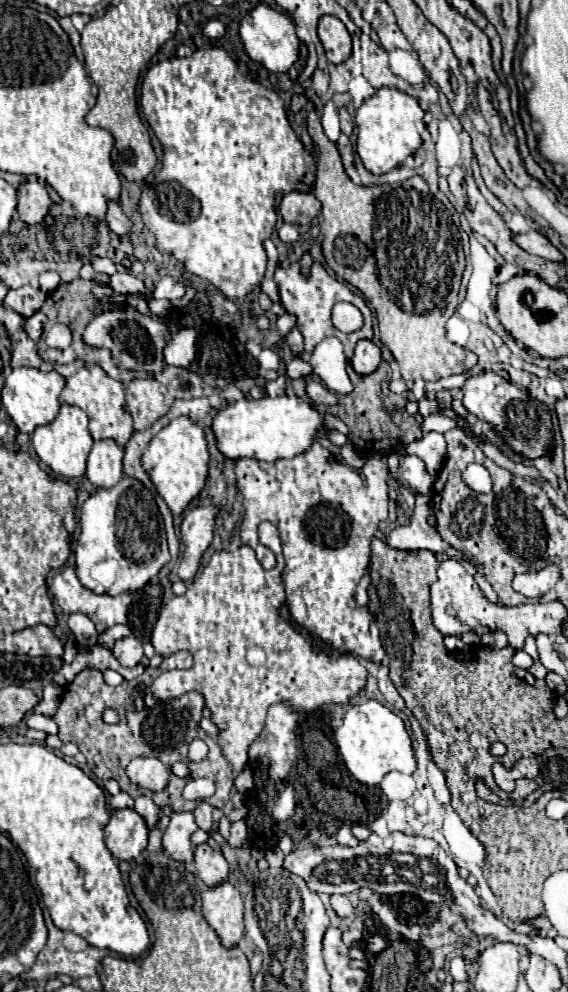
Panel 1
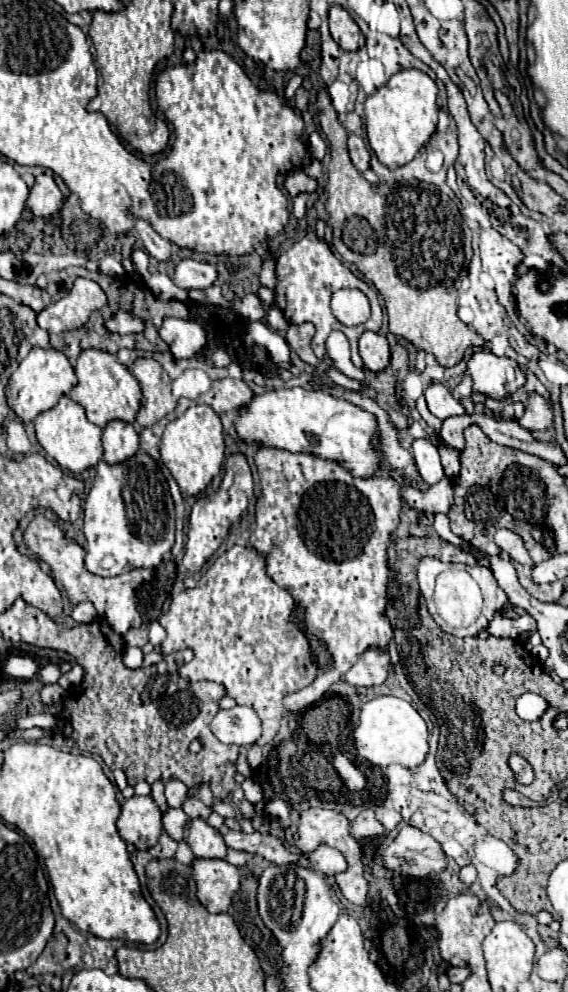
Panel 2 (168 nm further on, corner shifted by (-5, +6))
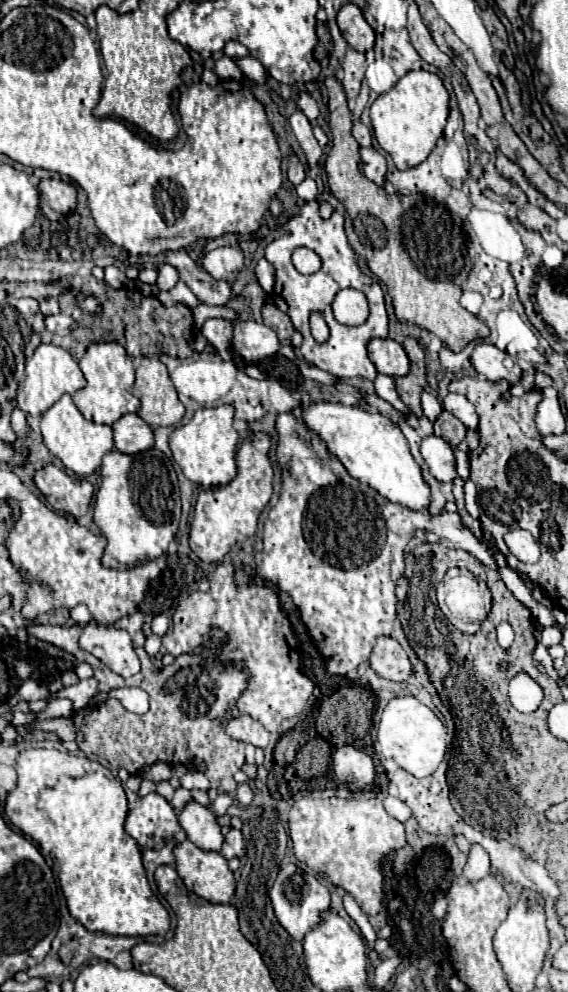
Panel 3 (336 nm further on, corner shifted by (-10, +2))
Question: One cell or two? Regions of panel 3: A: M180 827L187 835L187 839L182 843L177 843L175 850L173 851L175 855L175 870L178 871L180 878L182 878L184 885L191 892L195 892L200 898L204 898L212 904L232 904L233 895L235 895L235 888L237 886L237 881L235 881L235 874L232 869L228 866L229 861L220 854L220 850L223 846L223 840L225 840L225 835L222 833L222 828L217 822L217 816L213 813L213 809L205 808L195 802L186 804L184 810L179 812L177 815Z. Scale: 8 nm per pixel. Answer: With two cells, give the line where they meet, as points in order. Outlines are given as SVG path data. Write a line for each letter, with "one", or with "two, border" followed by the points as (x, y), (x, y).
A: two, border (187, 839), (204, 850), (217, 851), (219, 853)

